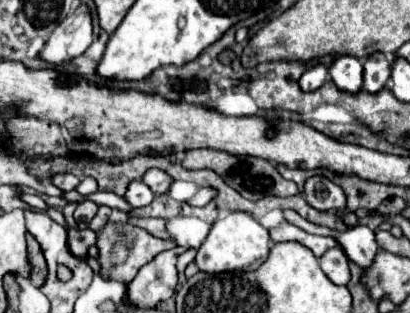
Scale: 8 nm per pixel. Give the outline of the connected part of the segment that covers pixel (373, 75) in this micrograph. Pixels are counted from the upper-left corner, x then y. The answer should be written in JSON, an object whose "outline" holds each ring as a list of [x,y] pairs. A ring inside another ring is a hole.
{"outline":[[[372,54],[368,56],[364,64],[364,90],[374,94],[386,88],[386,82],[390,80],[390,64],[386,54]]]}

